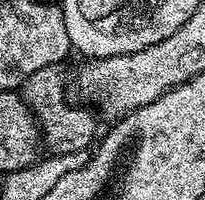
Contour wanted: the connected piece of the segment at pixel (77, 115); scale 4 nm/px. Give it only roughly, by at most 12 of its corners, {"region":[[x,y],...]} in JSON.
{"region":[[57,65],[30,73],[22,94],[54,155],[88,151],[97,116],[68,100]]}

